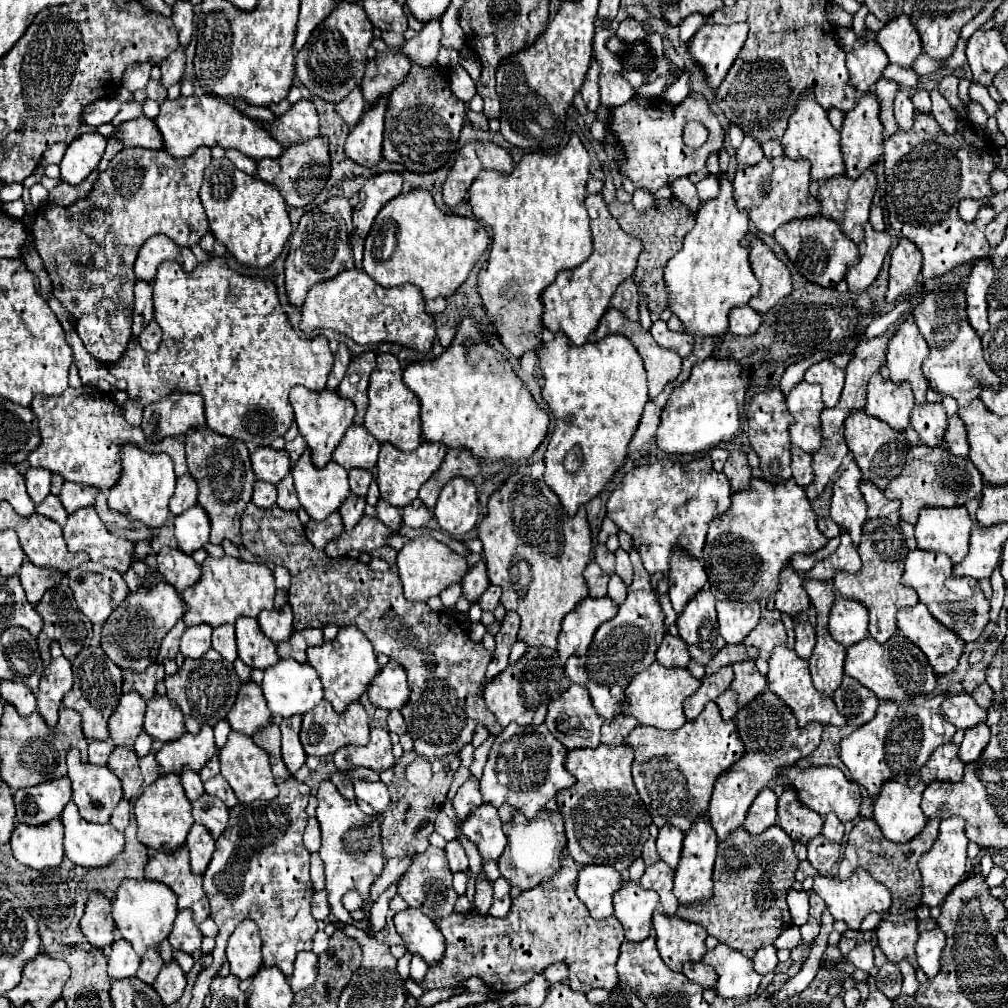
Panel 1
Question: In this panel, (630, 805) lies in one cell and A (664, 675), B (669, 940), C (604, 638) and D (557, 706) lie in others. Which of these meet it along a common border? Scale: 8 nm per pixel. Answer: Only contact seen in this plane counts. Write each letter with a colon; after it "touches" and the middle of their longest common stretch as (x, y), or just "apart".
A: touches (631, 718)
B: apart
C: touches (614, 719)
D: touches (588, 746)

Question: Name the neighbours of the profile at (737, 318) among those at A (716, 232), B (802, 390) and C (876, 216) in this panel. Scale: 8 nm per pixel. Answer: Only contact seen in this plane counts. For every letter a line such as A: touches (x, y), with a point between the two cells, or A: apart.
A: touches (728, 314)
B: apart
C: apart

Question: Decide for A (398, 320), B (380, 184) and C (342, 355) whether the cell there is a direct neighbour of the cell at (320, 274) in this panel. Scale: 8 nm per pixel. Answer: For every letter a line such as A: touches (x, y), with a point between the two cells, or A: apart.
A: touches (323, 280)
B: touches (351, 237)
C: apart

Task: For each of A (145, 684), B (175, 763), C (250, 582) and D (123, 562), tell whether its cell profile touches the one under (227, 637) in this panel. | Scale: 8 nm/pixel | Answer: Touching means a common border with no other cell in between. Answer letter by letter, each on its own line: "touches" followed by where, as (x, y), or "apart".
A: apart
B: apart
C: touches (224, 623)
D: apart

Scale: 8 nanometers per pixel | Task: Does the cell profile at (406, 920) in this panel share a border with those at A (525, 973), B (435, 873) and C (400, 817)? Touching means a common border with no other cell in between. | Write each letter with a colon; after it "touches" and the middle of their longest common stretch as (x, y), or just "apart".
A: touches (442, 939)
B: touches (421, 912)
C: apart

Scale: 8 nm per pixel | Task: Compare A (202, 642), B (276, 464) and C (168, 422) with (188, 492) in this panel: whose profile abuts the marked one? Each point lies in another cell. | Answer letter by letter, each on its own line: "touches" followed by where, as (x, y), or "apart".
A: apart
B: apart
C: apart

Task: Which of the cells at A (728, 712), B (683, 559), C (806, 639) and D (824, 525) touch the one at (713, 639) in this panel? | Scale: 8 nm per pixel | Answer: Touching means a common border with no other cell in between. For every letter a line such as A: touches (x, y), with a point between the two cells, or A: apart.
A: apart
B: touches (688, 599)
C: apart
D: apart

